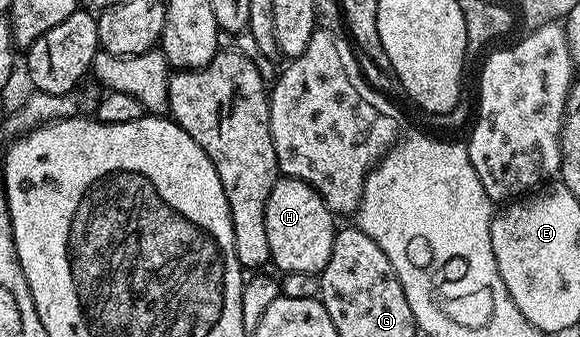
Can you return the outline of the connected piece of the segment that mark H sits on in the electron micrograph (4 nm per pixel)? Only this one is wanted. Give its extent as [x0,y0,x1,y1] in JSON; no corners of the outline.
[265,176,337,274]

